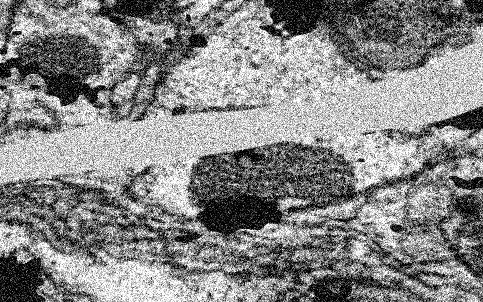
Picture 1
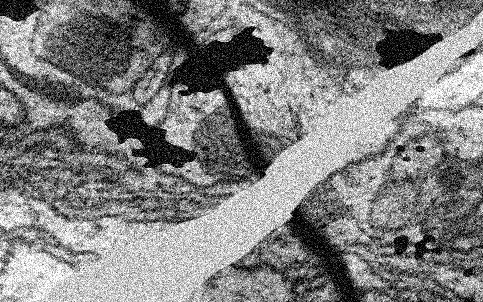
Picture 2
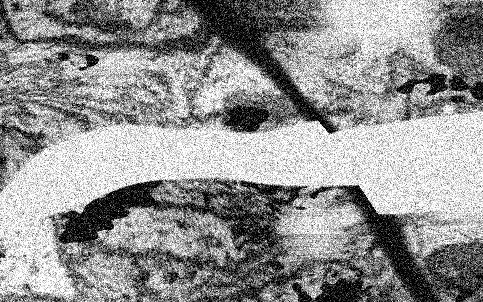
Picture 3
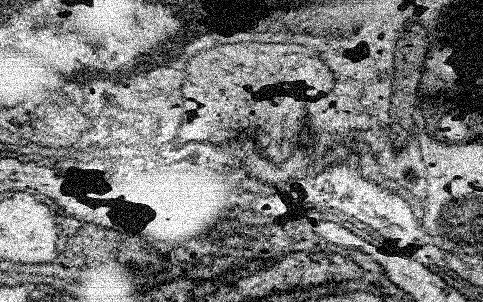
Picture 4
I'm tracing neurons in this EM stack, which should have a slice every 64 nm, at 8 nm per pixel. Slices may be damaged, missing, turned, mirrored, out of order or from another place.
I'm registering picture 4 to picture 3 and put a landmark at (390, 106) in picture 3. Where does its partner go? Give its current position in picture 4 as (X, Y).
(399, 116)

